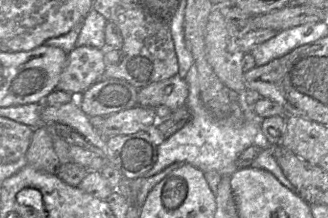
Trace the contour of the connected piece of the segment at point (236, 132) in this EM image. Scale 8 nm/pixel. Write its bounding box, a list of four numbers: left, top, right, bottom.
[128,65,262,201]

